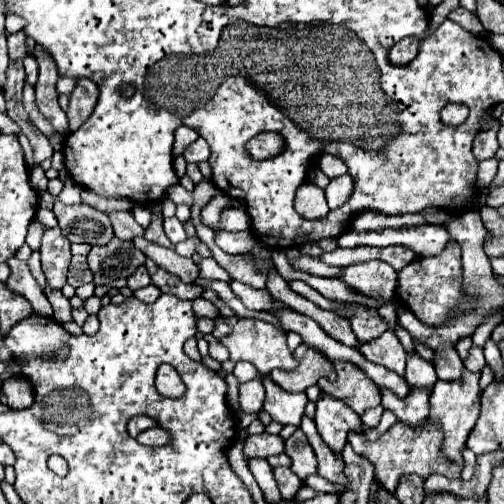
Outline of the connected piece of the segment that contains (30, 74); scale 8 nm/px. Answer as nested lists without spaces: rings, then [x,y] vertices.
[[[28,55],[28,57],[24,59],[24,69],[26,69],[26,81],[28,81],[30,85],[34,85],[36,79],[38,79],[38,63],[36,63],[36,59]]]

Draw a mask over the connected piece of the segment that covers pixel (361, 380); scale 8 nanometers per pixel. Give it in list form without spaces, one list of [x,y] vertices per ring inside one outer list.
[[[334,363],[338,379],[330,383],[328,379],[320,379],[318,387],[322,393],[344,401],[358,415],[362,415],[370,407],[380,405],[380,391],[376,385],[352,363]]]

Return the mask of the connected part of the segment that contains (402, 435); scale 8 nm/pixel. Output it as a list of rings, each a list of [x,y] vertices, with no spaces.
[[[396,423],[394,427],[390,427],[378,441],[370,443],[366,437],[362,437],[362,433],[352,433],[348,435],[348,443],[352,445],[352,449],[366,457],[372,465],[374,465],[374,477],[376,481],[388,491],[394,493],[400,479],[404,475],[420,475],[422,479],[428,479],[428,475],[438,473],[438,475],[446,475],[446,477],[460,477],[460,467],[450,463],[442,451],[440,451],[440,443],[442,443],[442,433],[438,425],[432,423],[424,423],[422,427],[408,427],[404,423]]]

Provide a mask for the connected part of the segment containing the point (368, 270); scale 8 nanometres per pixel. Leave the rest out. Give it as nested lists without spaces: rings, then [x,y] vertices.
[[[372,259],[364,263],[352,263],[342,269],[338,279],[360,295],[384,299],[384,305],[388,305],[394,299],[396,271],[386,261]]]

